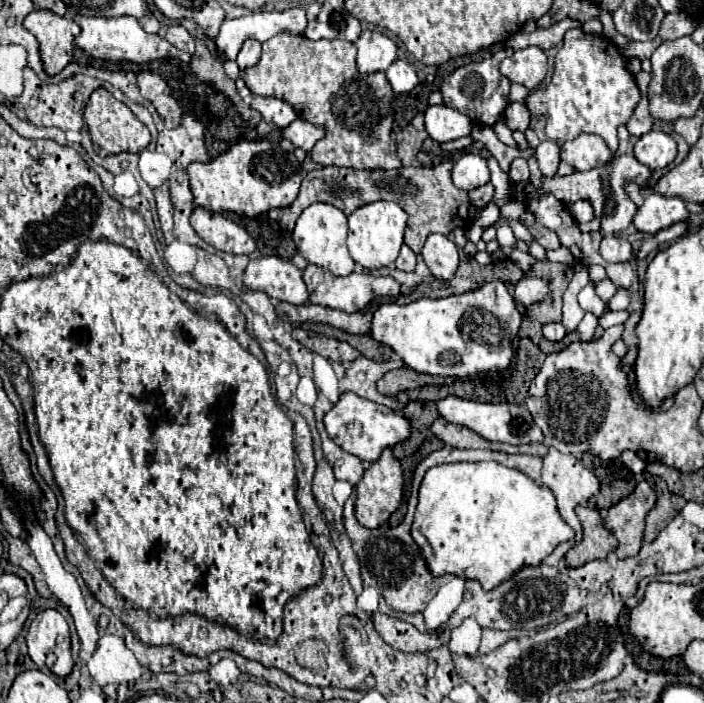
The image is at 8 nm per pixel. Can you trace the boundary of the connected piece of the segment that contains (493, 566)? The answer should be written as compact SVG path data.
M496 461L480 463L446 463L432 467L422 485L420 501L414 515L412 537L420 545L432 575L452 573L462 579L476 579L488 591L508 581L528 565L540 565L562 541L574 539L574 531L556 507L556 497L548 487L538 485L518 469L504 467Z

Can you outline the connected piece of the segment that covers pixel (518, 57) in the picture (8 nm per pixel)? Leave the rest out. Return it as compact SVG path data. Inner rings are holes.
M526 47L514 51L512 57L500 63L500 73L508 77L512 83L520 83L524 87L536 87L548 73L546 55L540 47Z

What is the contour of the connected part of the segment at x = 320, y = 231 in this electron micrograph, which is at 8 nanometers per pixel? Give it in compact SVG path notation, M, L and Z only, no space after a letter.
M314 203L308 209L304 209L302 215L298 217L292 239L308 263L320 265L328 269L332 275L344 277L344 275L350 275L356 267L346 247L346 233L348 233L348 219L338 207L332 207L328 203Z

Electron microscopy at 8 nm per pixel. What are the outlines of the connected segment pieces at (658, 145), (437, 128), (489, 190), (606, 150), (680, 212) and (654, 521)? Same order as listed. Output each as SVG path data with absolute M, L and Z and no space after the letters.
M650 131L642 135L634 145L634 157L652 171L668 167L674 161L676 153L678 153L676 141L662 131Z
M446 105L429 106L424 113L424 127L426 133L436 141L452 141L460 137L468 137L472 131L472 121L468 115L446 107Z
M486 183L482 187L476 187L472 191L468 191L468 197L470 197L470 203L478 209L482 209L486 203L492 201L492 195L494 195L494 187L492 183Z
M582 133L562 145L560 157L578 171L590 171L600 163L606 163L612 157L612 151L604 139L600 139L600 135Z
M650 193L642 207L634 215L634 227L646 235L670 227L672 223L686 221L688 209L680 197L664 197L660 193Z
M650 477L650 485L658 491L658 501L656 507L648 513L646 517L646 531L644 531L644 541L652 543L656 535L682 511L686 505L684 497L672 495L666 487L666 483L660 477Z

